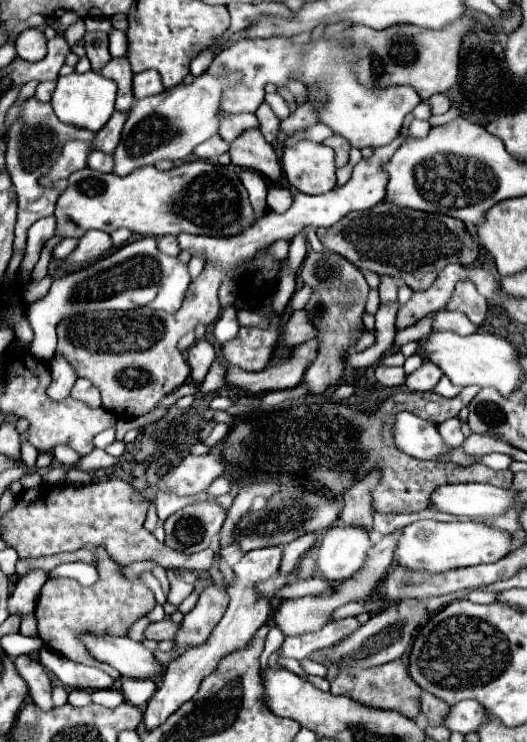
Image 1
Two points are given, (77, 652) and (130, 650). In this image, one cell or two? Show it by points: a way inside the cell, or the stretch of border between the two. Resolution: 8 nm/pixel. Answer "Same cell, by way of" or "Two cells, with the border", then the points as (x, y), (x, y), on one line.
Two cells, with the border (122, 677), (112, 666), (96, 659), (87, 650), (81, 637), (85, 634), (127, 637)

